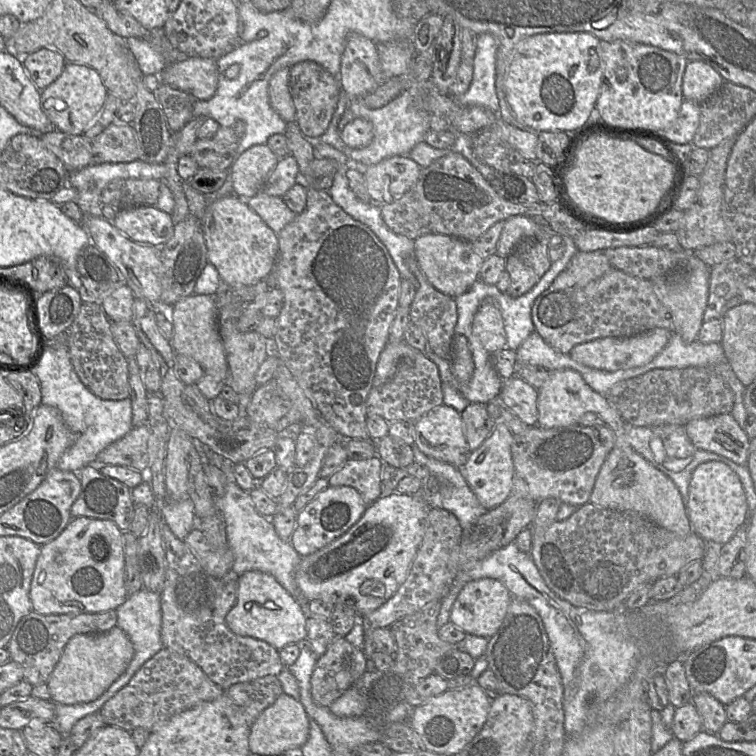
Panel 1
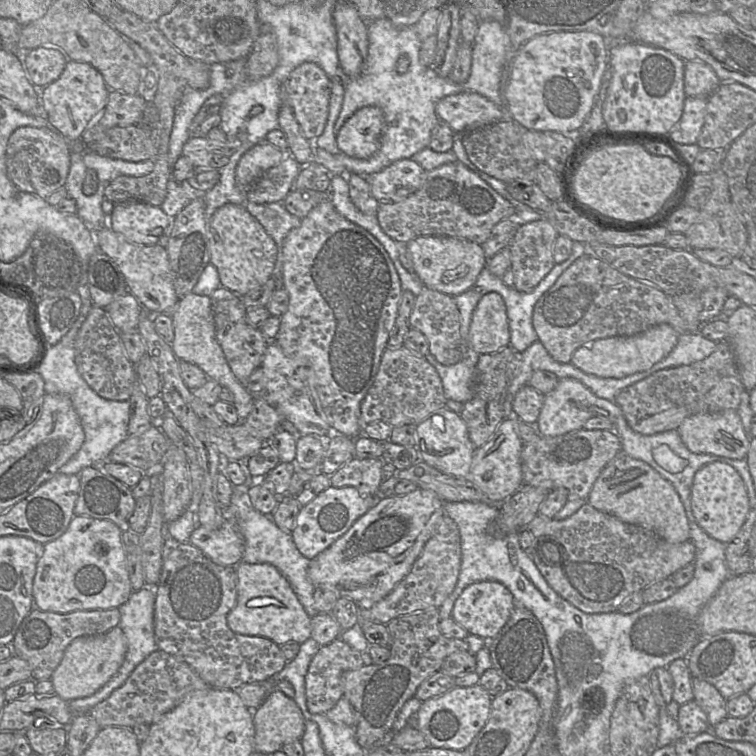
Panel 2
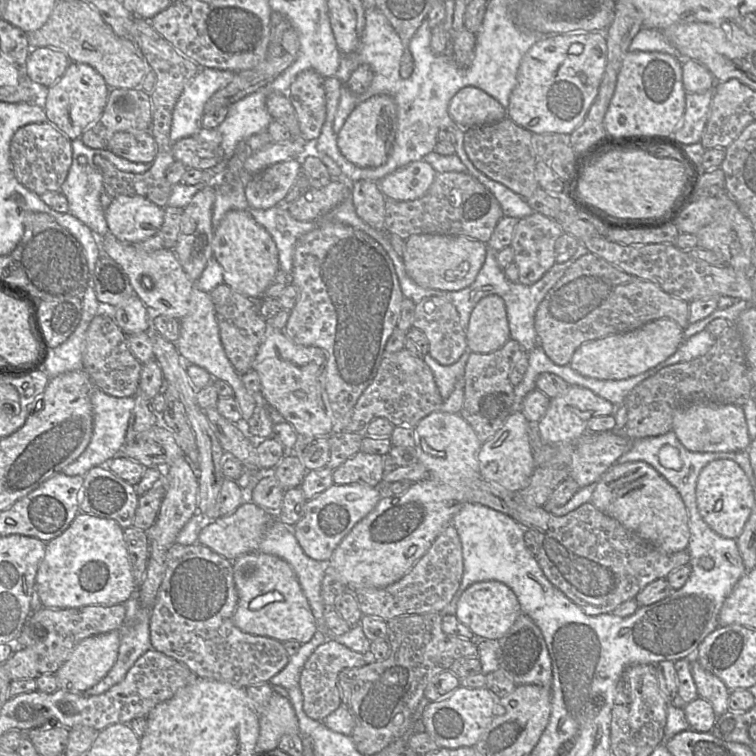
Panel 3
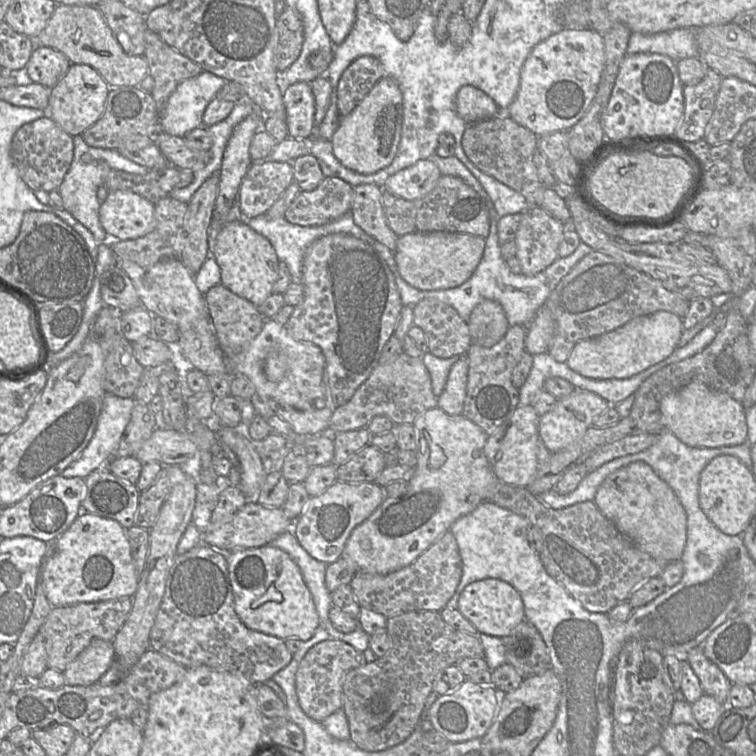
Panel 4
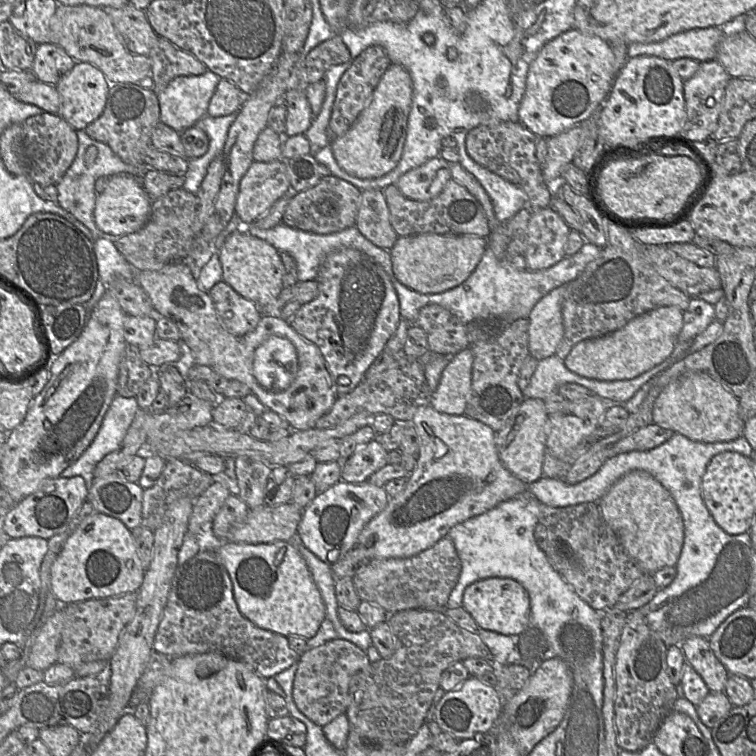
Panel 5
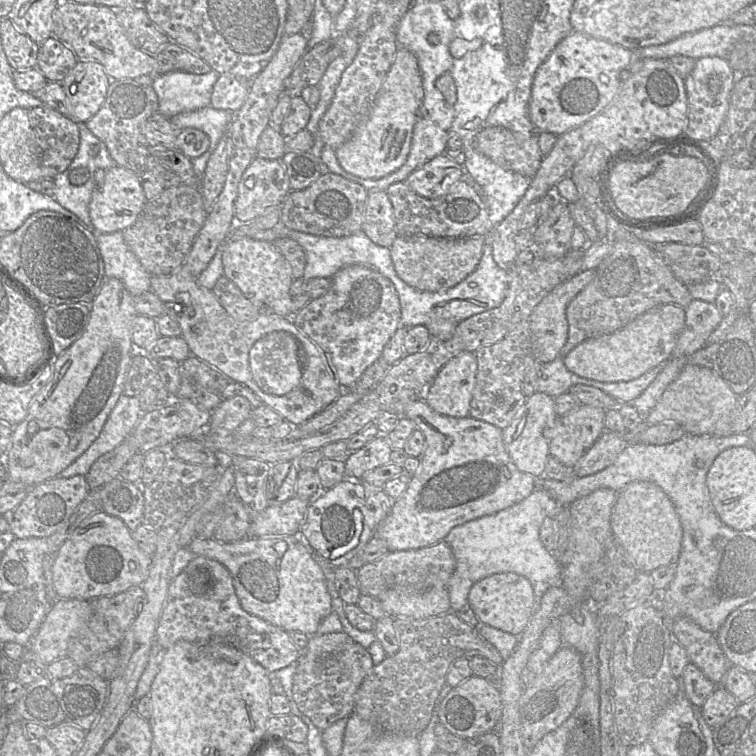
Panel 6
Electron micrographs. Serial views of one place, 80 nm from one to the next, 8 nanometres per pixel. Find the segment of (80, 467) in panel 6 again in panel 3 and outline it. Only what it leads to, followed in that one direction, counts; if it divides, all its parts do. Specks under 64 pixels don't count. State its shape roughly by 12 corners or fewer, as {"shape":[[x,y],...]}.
{"shape":[[93,388],[93,432],[61,473],[82,476],[120,454],[134,398]]}

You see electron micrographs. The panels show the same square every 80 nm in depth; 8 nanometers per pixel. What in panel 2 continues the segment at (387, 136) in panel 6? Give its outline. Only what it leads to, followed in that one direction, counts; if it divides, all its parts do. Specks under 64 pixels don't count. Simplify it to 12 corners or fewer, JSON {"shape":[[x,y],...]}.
{"shape":[[360,108],[337,133],[349,157],[368,159],[380,147],[385,119]]}

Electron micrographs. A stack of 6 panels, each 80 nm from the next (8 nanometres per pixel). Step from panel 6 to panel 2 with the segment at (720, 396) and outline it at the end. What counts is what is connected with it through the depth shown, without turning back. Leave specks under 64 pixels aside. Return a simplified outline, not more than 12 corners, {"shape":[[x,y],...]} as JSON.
{"shape":[[734,409],[677,430],[696,454],[744,459],[751,437]]}

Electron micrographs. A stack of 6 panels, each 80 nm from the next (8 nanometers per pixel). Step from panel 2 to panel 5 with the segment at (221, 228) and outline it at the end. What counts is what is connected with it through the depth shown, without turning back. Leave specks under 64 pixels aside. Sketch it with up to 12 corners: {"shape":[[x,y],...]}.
{"shape":[[246,227],[219,250],[223,281],[280,317],[280,252]]}

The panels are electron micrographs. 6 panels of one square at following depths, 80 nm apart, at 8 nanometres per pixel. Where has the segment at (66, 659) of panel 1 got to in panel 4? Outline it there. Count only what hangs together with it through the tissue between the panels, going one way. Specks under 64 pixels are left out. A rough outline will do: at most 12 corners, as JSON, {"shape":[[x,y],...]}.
{"shape":[[92,639],[63,671],[65,685],[96,683],[113,642]]}

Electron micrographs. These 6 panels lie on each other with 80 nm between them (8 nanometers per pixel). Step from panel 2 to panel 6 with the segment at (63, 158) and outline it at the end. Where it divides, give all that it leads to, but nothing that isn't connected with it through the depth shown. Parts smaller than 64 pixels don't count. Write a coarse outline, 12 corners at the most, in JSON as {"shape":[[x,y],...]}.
{"shape":[[46,105],[30,109],[44,177],[78,152],[78,123]]}

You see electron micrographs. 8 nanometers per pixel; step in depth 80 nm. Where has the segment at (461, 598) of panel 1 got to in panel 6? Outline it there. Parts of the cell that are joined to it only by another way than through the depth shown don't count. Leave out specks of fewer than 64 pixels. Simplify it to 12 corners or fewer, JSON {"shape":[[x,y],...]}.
{"shape":[[493,574],[470,589],[482,624],[520,636],[536,610],[530,581]]}

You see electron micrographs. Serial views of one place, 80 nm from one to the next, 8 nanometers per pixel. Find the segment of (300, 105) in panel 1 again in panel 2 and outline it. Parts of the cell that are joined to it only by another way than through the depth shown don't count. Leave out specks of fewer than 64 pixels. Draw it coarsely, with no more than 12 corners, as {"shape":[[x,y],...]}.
{"shape":[[313,62],[284,82],[307,140],[318,138],[329,115],[332,79]]}

